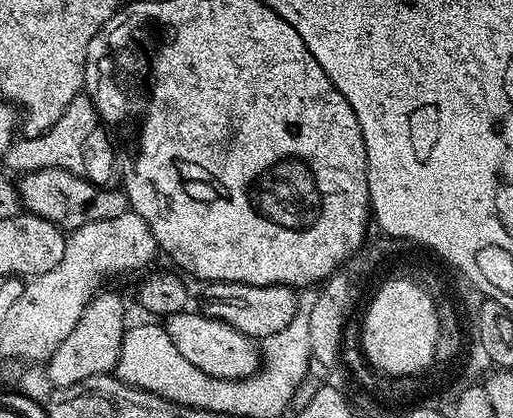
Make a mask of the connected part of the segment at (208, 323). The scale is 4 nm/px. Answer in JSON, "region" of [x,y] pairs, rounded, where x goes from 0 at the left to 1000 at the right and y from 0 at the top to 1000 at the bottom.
{"region":[[[361,742],[329,756],[316,782],[363,866],[427,909],[476,909],[497,897],[511,868],[511,842],[497,811],[456,789],[456,780],[441,770],[400,756],[388,742]]]}

